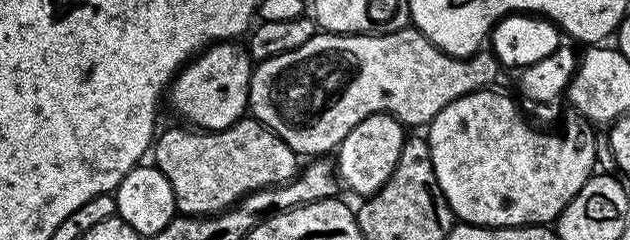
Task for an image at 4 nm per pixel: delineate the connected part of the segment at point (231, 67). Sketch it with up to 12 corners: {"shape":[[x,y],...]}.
{"shape":[[215,42],[178,71],[168,102],[191,127],[247,113],[252,59]]}

